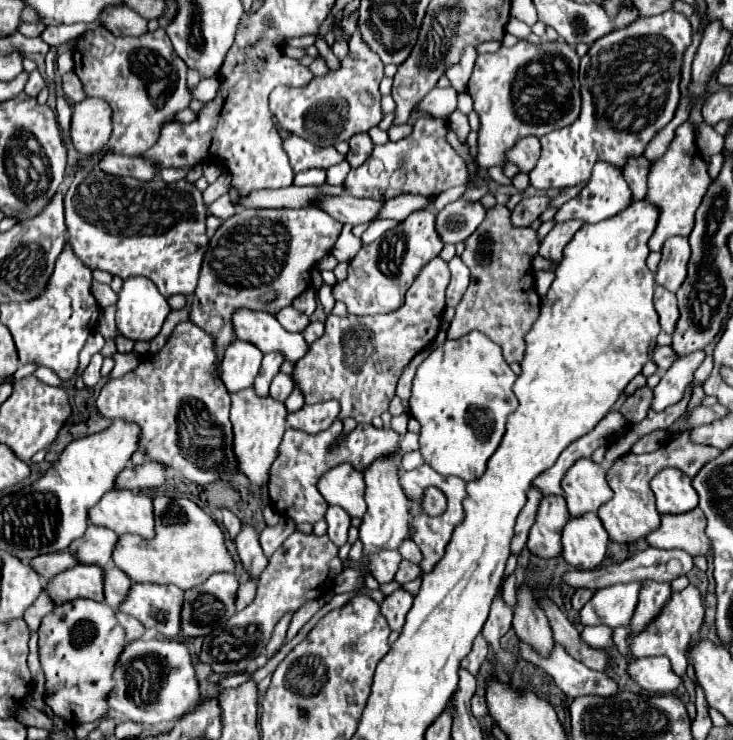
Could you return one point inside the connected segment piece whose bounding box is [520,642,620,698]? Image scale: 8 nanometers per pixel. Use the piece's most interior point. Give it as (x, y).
(574, 679)

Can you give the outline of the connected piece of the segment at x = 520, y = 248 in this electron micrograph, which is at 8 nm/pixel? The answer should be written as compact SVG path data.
M496 204L486 212L486 220L478 226L478 232L474 232L464 244L466 248L460 258L470 268L470 286L456 306L448 338L458 340L468 332L478 330L500 344L506 360L520 362L524 356L524 336L532 328L540 310L540 296L534 290L530 264L530 258L540 246L536 230L514 228L510 224L510 210Z

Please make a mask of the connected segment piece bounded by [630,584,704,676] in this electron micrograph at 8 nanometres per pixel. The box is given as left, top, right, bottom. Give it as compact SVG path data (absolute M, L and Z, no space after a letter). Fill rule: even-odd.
M690 584L682 592L674 592L670 602L662 608L660 616L656 616L640 634L632 636L630 650L632 650L632 654L636 658L642 658L642 656L668 656L670 662L672 662L672 670L678 676L684 676L686 674L686 666L688 666L688 642L690 642L692 634L696 634L700 630L702 622L704 622L702 596Z

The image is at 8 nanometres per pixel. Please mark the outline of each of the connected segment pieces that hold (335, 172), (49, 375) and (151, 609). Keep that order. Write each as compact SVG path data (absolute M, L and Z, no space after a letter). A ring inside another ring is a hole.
M344 160L328 170L328 184L342 184L346 180L346 172L350 172L350 164Z
M39 367L33 375L42 383L48 384L54 387L62 386L60 378L52 370L46 367Z
M138 584L130 586L126 600L120 604L120 612L126 612L140 620L144 628L160 632L166 638L174 638L180 632L180 608L182 590L172 584Z

